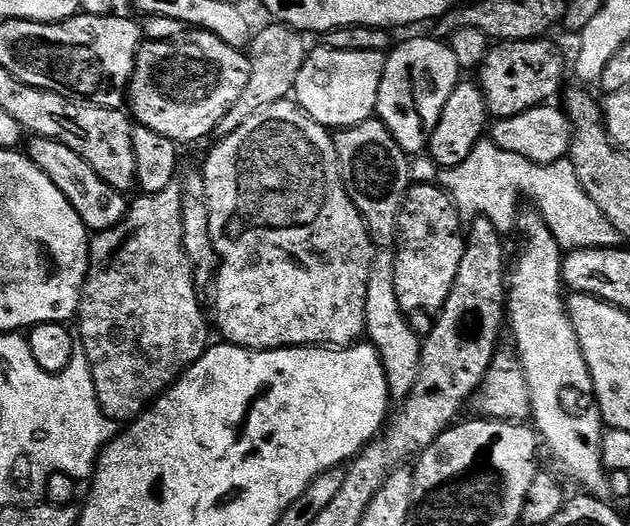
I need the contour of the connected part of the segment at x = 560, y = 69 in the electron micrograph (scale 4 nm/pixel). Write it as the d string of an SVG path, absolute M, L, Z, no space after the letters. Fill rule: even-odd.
M552 39L501 41L489 48L478 70L478 83L484 90L485 101L493 118L518 116L532 108L547 105L560 88L565 88L564 53L548 40Z

